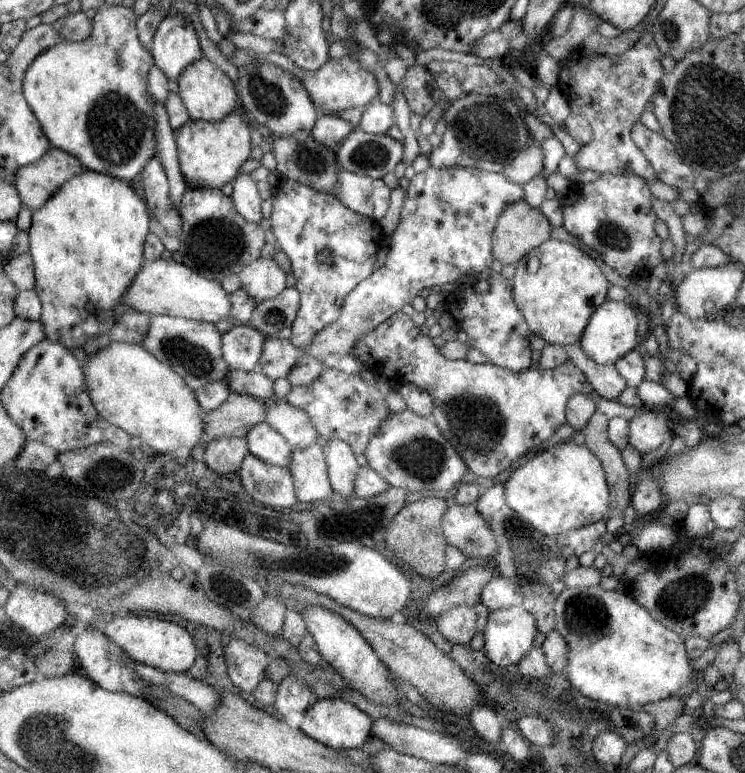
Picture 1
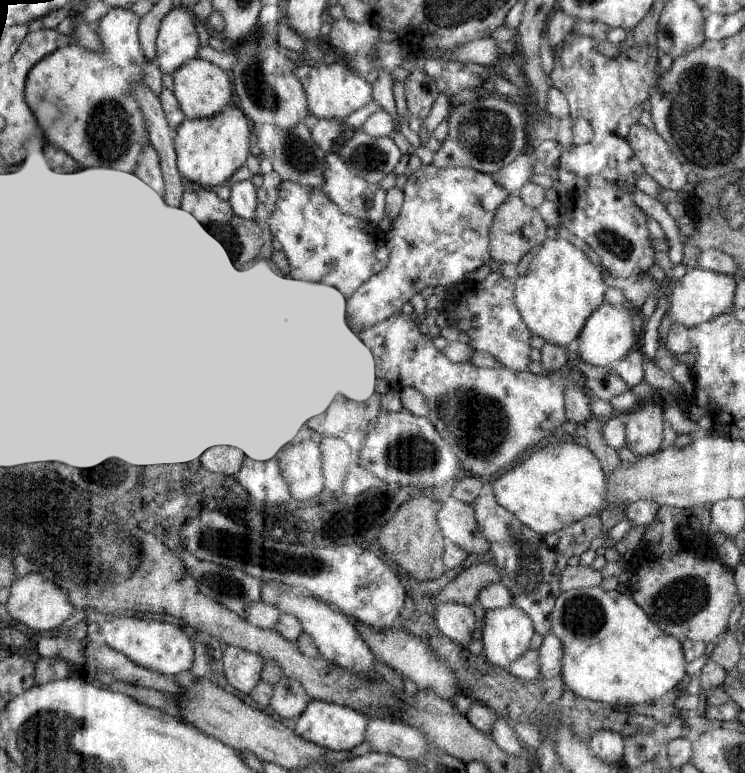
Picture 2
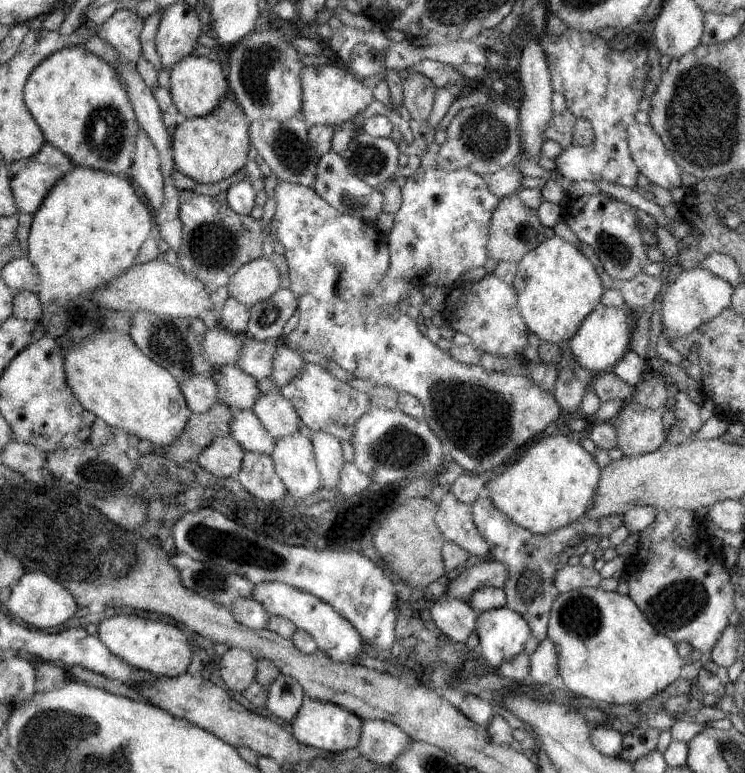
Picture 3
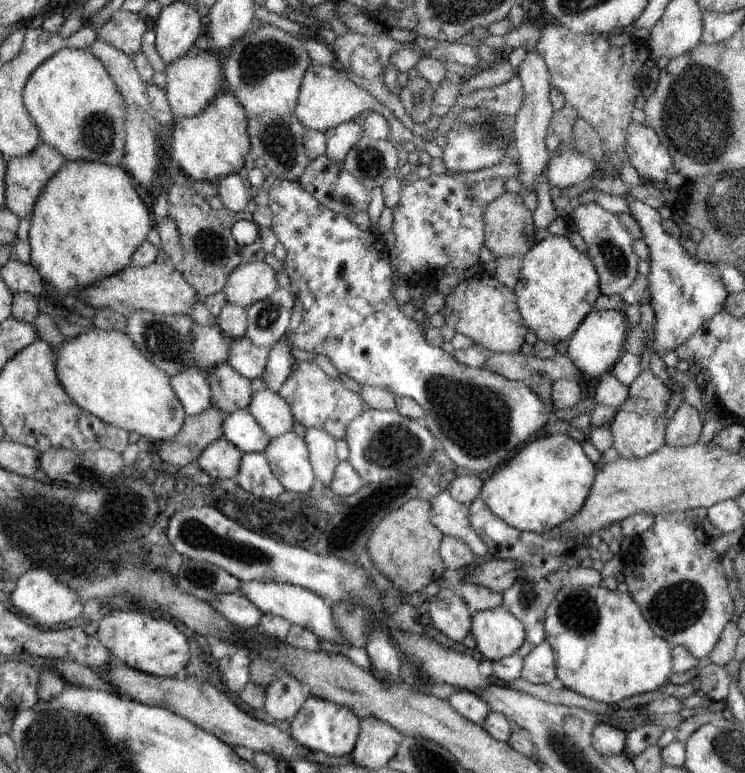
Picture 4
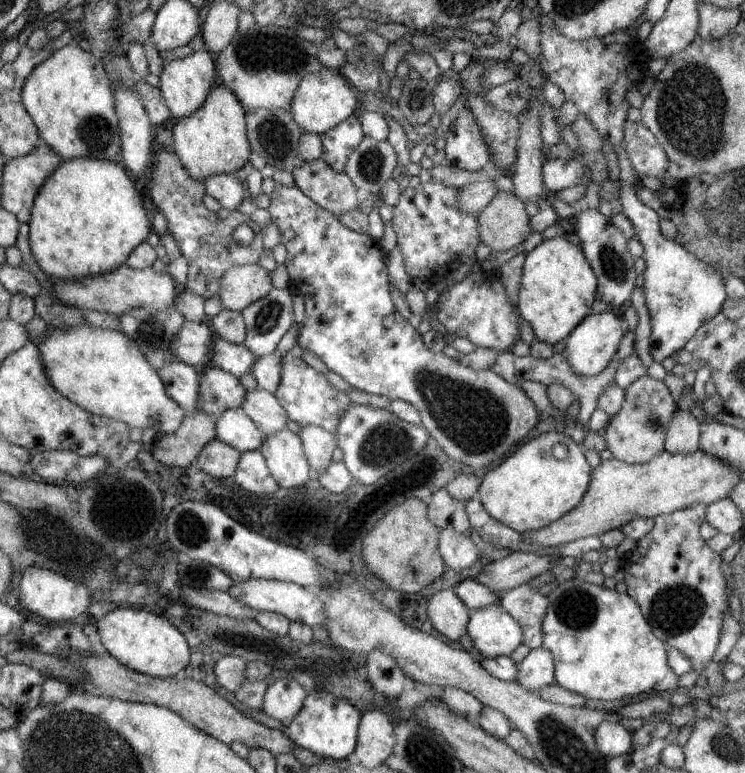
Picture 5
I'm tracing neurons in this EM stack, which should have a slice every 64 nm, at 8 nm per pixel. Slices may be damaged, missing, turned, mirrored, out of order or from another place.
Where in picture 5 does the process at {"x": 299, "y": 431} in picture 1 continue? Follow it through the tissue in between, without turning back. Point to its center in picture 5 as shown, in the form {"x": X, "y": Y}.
{"x": 263, "y": 408}

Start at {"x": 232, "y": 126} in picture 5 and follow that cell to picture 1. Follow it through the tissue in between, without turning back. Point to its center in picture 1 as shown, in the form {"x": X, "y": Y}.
{"x": 210, "y": 153}

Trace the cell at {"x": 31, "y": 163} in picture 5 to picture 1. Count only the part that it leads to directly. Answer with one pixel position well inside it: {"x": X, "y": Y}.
{"x": 38, "y": 183}

